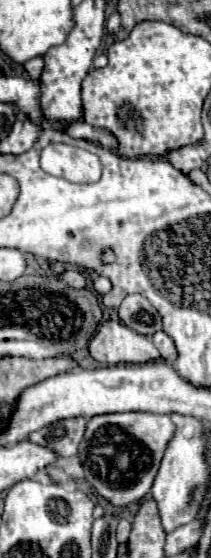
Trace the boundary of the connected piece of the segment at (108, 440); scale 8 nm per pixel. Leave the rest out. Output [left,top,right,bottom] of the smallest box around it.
[78,411,176,507]

